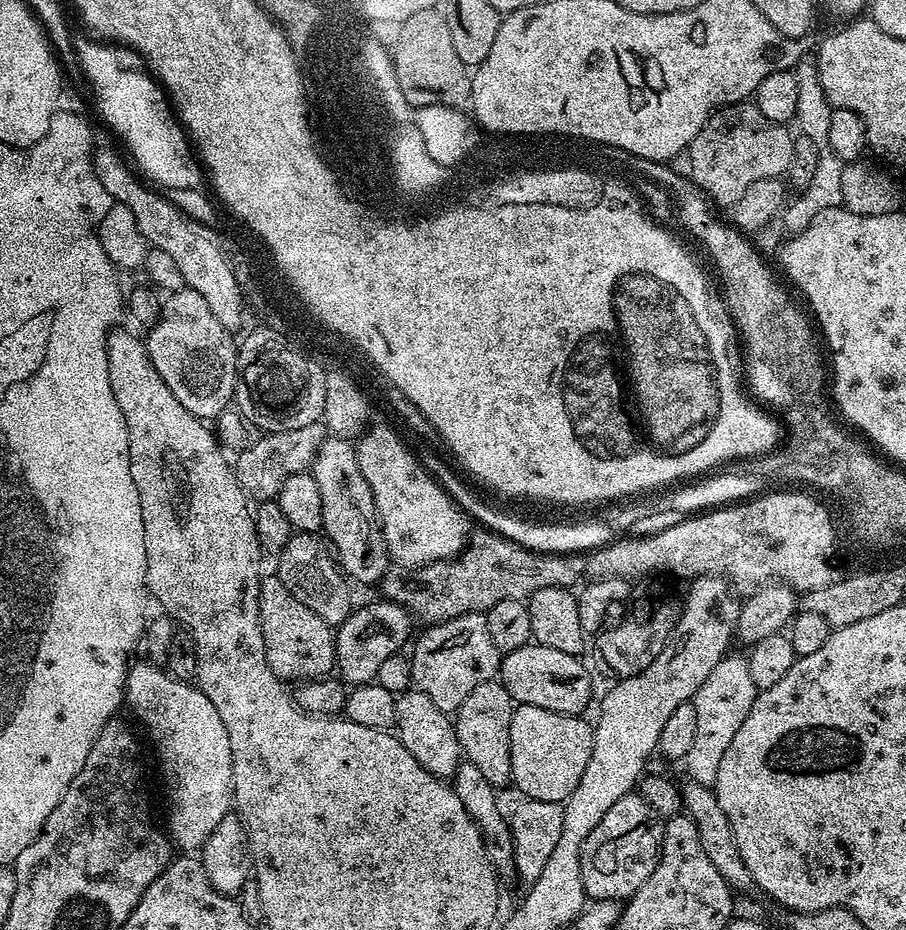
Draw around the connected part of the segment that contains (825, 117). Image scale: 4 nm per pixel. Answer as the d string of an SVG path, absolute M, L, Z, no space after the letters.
M805 58L799 61L793 69L797 85L798 101L795 118L795 125L799 126L799 133L810 138L819 152L818 163L814 168L813 177L807 186L799 191L800 195L785 207L782 214L782 221L790 230L789 233L801 232L822 212L822 210L837 208L842 204L840 185L842 183L842 172L845 161L834 155L829 146L830 114L832 106L818 82L818 72L813 59Z

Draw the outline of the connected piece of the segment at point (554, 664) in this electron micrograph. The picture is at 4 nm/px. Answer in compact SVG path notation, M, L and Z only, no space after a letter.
M533 642L513 652L503 653L498 679L506 686L516 704L542 706L542 710L554 710L567 716L574 716L583 713L583 708L592 700L592 676L584 669L584 662L581 657L562 654L562 650L550 650L550 646Z

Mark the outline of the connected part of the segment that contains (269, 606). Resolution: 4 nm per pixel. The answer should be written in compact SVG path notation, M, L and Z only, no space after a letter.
M265 575L260 582L260 625L270 670L285 682L303 682L327 677L336 664L336 638L333 625L327 624L310 606L298 602L279 576Z

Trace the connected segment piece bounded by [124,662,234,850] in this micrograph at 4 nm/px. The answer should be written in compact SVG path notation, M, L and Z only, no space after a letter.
M136 662L129 667L128 681L124 684L124 704L144 723L160 759L160 772L164 775L164 788L168 791L167 835L177 849L200 850L218 824L230 815L234 804L230 734L226 734L226 726L218 710L214 710L214 702L210 702L199 687L177 679L159 663L147 663Z

